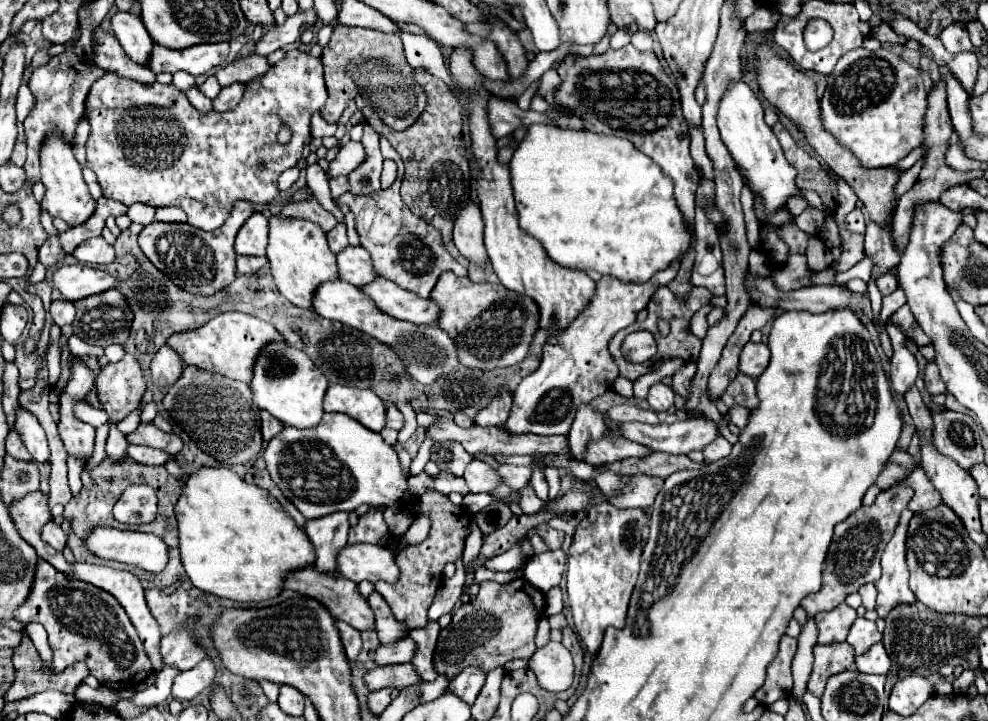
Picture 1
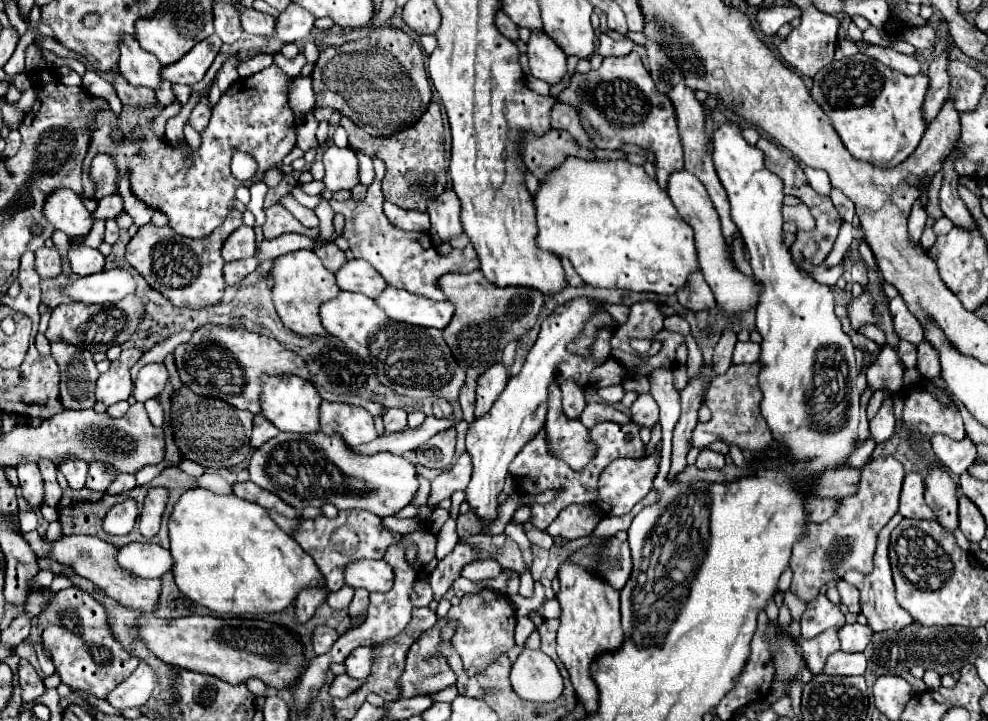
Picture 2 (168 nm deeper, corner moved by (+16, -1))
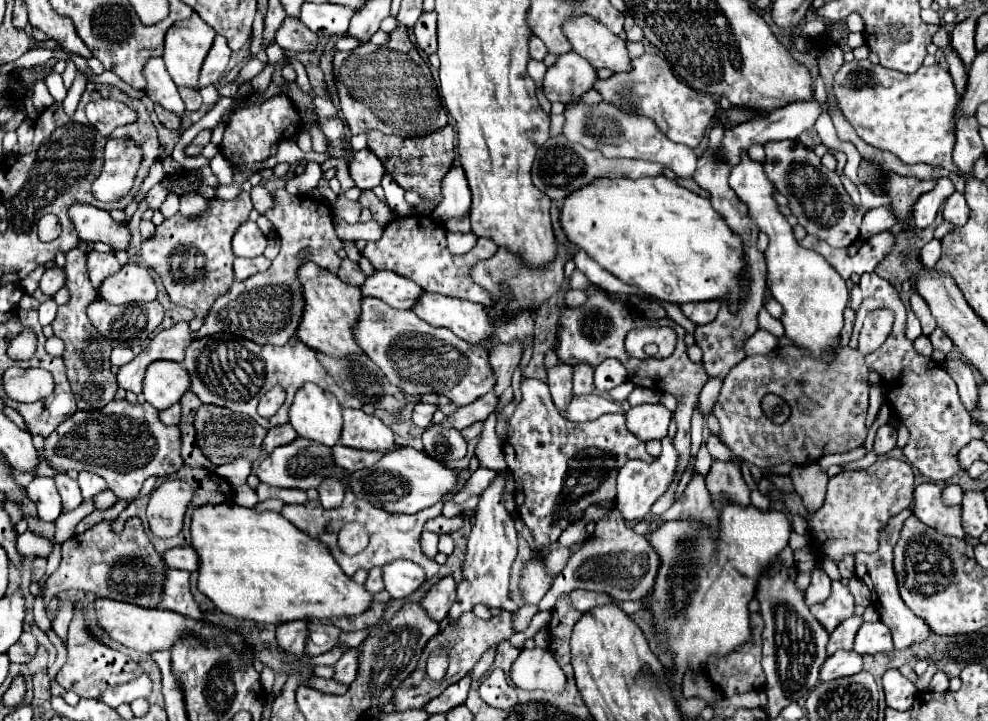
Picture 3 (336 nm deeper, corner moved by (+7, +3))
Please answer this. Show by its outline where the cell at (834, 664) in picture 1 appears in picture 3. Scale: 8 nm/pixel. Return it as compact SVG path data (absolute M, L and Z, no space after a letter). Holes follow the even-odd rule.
M853 615L849 619L845 619L831 635L829 635L829 643L827 643L827 655L833 655L835 651L839 649L853 649L853 639L855 639L855 633L857 629L861 627L863 619Z

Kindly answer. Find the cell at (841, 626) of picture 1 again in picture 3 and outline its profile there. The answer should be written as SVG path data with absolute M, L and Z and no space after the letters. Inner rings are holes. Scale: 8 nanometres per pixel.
M839 581L831 583L831 595L823 601L811 607L813 617L831 633L839 623L843 623L847 617L853 615L853 597L845 585Z

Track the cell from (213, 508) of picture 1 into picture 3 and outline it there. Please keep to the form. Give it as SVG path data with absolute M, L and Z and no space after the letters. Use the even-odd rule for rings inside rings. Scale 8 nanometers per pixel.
M237 503L199 505L193 509L191 519L191 547L199 557L197 589L205 593L219 611L239 619L253 619L259 623L285 623L311 617L329 619L359 615L373 603L373 597L365 591L365 587L347 577L341 567L337 567L337 561L329 555L329 551L317 543L317 539L309 539L309 535L273 511L255 511Z

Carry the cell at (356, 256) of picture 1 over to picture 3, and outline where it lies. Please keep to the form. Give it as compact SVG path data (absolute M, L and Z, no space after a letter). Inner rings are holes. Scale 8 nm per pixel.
M375 271L359 289L365 297L377 297L395 309L411 309L413 299L421 295L421 287L417 287L417 283L393 271Z

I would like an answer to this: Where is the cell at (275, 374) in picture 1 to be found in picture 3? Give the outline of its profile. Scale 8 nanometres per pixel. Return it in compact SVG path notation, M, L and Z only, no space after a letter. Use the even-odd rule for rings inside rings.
M303 383L303 387L297 389L293 403L289 407L289 423L297 431L299 437L315 439L317 443L325 443L329 447L339 443L341 435L341 405L337 403L337 397L329 391L323 391L315 383Z

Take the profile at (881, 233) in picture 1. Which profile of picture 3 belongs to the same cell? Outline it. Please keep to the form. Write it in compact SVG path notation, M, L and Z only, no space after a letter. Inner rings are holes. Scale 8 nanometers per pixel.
M863 273L859 287L863 289L863 303L857 311L855 329L853 329L849 347L857 349L859 331L861 331L861 325L863 325L863 319L867 317L867 313L881 309L881 307L887 307L889 311L893 311L895 323L893 323L889 337L877 351L873 351L865 357L865 363L867 367L881 373L883 385L887 387L885 389L887 403L891 403L891 409L897 413L897 417L911 431L911 437L907 441L907 445L903 447L903 455L907 457L907 461L915 469L919 469L921 475L925 475L933 481L947 481L949 477L953 477L959 471L957 451L961 447L965 447L965 443L971 441L971 435L969 435L971 415L963 407L959 393L957 393L957 385L951 379L951 375L941 367L933 367L931 359L917 355L917 351L913 349L913 343L905 339L907 313L899 299L899 293L893 289L893 285L885 279L881 279L877 273Z

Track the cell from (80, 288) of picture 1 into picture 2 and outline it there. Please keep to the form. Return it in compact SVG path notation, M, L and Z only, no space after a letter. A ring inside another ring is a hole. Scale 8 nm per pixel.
M118 267L86 277L76 277L76 281L64 287L64 293L76 297L76 301L108 305L136 293L136 281L126 269Z

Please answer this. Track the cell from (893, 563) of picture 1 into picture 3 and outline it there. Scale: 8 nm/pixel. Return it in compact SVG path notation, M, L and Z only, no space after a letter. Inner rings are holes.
M905 509L889 521L885 531L881 531L881 547L877 553L873 553L873 555L857 553L855 555L855 573L873 591L873 595L877 595L877 601L875 601L877 611L881 615L881 623L885 623L891 629L895 649L905 649L905 647L909 647L909 643L919 643L921 639L927 639L927 635L931 633L929 625L923 619L919 619L917 615L913 615L909 611L909 607L905 607L905 603L899 595L899 587L897 587L897 579L895 579L895 571L893 571L893 547L899 539L901 525L909 515L911 515L911 509Z

